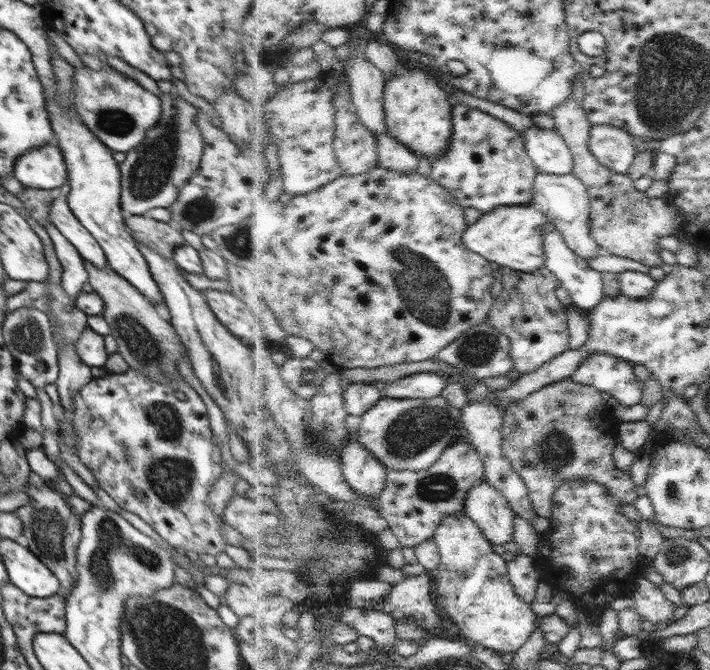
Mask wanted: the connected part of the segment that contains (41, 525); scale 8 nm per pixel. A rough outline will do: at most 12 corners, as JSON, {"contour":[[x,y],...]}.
{"contour":[[55,482],[28,484],[15,510],[26,546],[54,573],[75,584],[81,517]]}

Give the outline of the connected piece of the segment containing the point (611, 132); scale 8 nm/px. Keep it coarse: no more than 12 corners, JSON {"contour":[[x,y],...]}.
{"contour":[[595,126],[592,153],[617,174],[629,174],[636,138]]}

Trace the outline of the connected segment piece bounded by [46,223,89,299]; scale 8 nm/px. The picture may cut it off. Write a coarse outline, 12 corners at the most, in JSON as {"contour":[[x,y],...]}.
{"contour":[[54,224],[46,230],[62,265],[62,289],[75,299],[89,281],[85,262]]}

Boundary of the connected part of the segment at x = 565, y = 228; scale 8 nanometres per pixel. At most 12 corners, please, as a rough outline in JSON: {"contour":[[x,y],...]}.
{"contour":[[542,171],[535,204],[568,250],[600,256],[592,196],[575,173]]}

